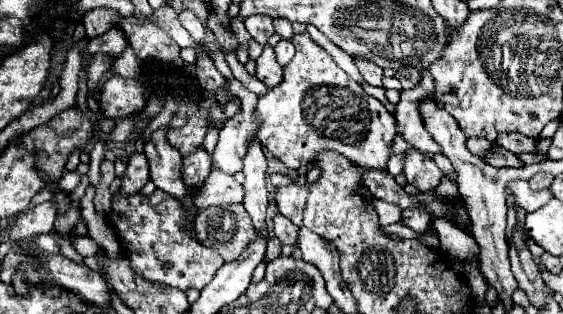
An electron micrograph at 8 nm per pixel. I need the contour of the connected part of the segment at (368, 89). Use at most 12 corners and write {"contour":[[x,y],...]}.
{"contour":[[367,83],[361,86],[366,94],[377,98],[389,110],[395,110],[385,98],[382,87],[369,86]]}

